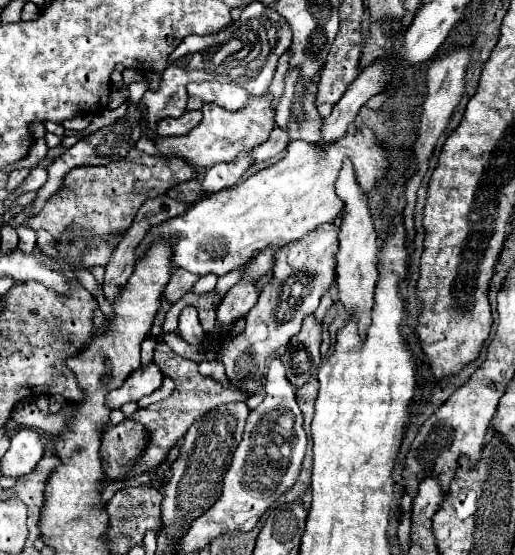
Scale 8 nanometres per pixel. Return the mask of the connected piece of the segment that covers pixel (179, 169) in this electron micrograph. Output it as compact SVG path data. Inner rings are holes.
M133 149L125 159L103 165L103 167L77 167L75 171L69 171L63 181L63 191L57 191L51 199L47 199L45 207L41 213L35 217L29 217L23 225L31 227L33 231L45 229L49 231L55 239L61 237L63 229L69 227L71 223L79 223L87 231L95 231L97 241L95 241L95 261L85 261L87 265L103 265L111 257L113 245L107 241L101 241L101 235L117 233L117 231L127 231L129 225L133 223L139 207L157 195L163 195L167 189L189 181L197 177L195 169L189 167L187 161L179 157L151 157L147 153L141 153Z

